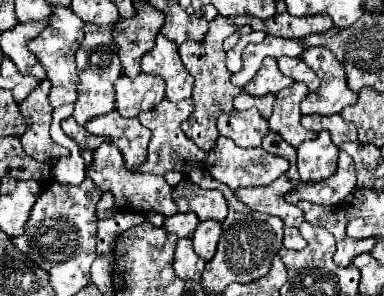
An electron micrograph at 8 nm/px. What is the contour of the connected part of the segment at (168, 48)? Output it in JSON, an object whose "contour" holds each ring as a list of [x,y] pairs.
{"contour":[[[161,32],[157,34],[155,48],[147,52],[147,56],[143,56],[141,72],[159,74],[167,82],[167,92],[165,92],[167,100],[177,102],[191,98],[191,90],[193,90],[191,74],[183,68],[183,62],[179,60],[177,44],[167,40]]]}

